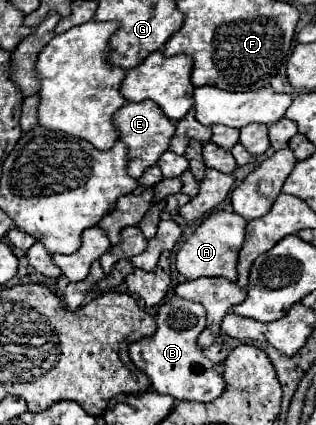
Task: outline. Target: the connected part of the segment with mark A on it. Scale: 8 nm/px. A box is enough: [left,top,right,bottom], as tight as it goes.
[176,211,246,281]

